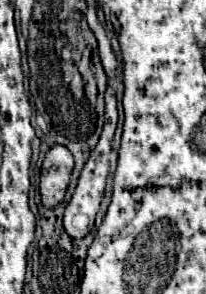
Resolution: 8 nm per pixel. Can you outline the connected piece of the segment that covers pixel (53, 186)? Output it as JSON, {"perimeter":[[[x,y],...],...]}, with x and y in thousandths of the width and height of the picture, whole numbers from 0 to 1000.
{"perimeter":[[[252,497],[214,537],[204,592],[194,592],[194,660],[204,694],[223,707],[262,707],[301,687],[320,639],[340,626],[340,599],[359,578],[350,517],[320,497]]]}

